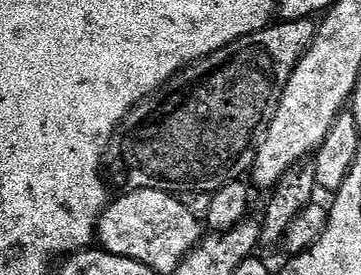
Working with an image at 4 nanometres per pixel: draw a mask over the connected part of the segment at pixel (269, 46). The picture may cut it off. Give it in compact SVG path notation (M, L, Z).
M303 18L302 20L294 20L293 22L280 20L275 24L265 26L264 29L254 32L253 34L241 34L238 40L225 42L222 48L218 48L218 52L214 52L205 58L200 58L197 62L188 63L188 65L180 69L172 78L169 78L167 82L163 82L150 96L146 96L140 101L140 103L121 120L120 125L116 127L114 136L108 145L108 150L104 153L104 161L102 163L102 170L106 175L107 181L111 183L113 187L116 185L118 188L117 191L120 192L127 192L130 190L161 190L167 194L179 196L186 192L198 192L199 190L211 192L218 188L222 188L222 184L243 179L252 169L252 161L256 155L258 144L261 138L263 138L266 128L274 116L274 112L278 108L282 92L286 88L286 84L290 80L290 76L294 72L298 60L308 51L308 45L314 40L316 27L317 23L311 18Z

